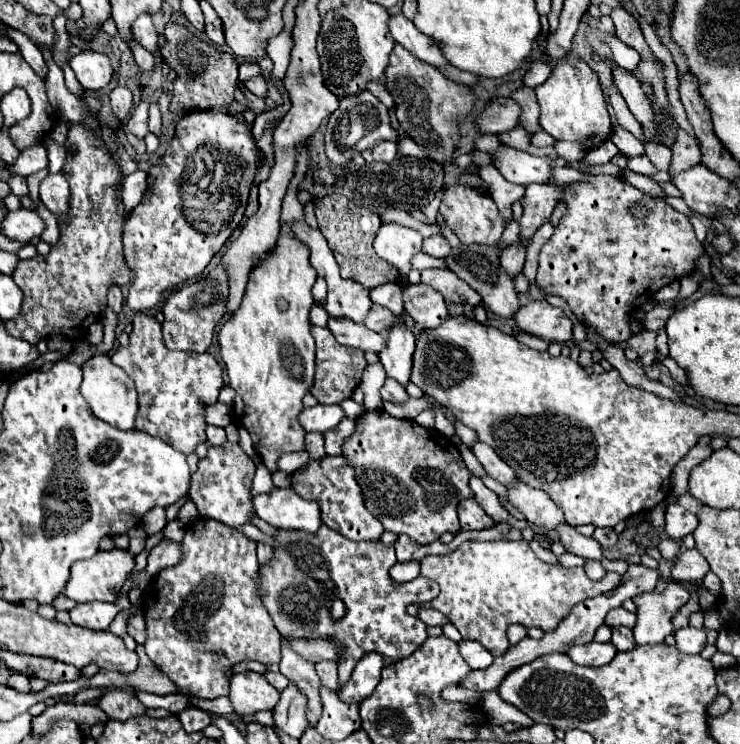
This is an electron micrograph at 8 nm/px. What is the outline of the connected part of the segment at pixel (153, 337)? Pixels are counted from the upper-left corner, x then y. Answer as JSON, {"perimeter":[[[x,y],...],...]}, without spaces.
{"perimeter":[[[148,314],[134,316],[134,330],[126,348],[116,348],[112,362],[120,366],[136,384],[140,414],[136,430],[164,438],[168,444],[190,454],[200,442],[206,440],[206,408],[218,402],[220,388],[224,386],[222,368],[208,352],[180,352],[166,348],[162,340],[162,324]]]}

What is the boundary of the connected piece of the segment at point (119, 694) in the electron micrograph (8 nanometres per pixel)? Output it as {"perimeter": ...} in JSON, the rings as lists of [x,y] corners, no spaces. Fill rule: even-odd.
{"perimeter":[[[112,690],[104,694],[98,702],[98,706],[108,714],[108,718],[126,722],[128,718],[142,716],[146,712],[146,706],[128,690]]]}

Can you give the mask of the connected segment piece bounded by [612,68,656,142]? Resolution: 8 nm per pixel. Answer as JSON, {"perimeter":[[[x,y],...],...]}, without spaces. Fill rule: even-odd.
{"perimeter":[[[620,68],[614,70],[612,76],[614,76],[614,82],[616,82],[616,86],[620,88],[620,92],[622,92],[622,96],[624,96],[624,100],[626,100],[630,112],[632,112],[632,114],[636,116],[636,120],[642,124],[642,130],[644,130],[646,140],[654,142],[654,138],[656,138],[654,132],[656,132],[656,130],[650,128],[650,124],[654,124],[654,122],[652,122],[652,108],[650,108],[650,104],[646,102],[638,80],[636,80],[632,74],[628,74],[628,72],[620,70]]]}

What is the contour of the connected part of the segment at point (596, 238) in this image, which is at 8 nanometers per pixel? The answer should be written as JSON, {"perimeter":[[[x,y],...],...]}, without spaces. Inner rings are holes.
{"perimeter":[[[594,176],[590,182],[574,182],[572,186],[576,186],[576,190],[572,190],[568,198],[559,200],[568,204],[568,210],[560,218],[552,238],[540,250],[536,284],[544,294],[566,300],[574,316],[596,330],[606,342],[622,344],[632,336],[628,326],[630,314],[652,300],[662,286],[690,274],[696,258],[704,252],[704,246],[694,238],[694,228],[686,214],[670,208],[662,198],[652,198],[640,192],[624,180],[614,176]],[[632,204],[644,204],[650,210],[644,222],[630,214],[628,208]]]}

